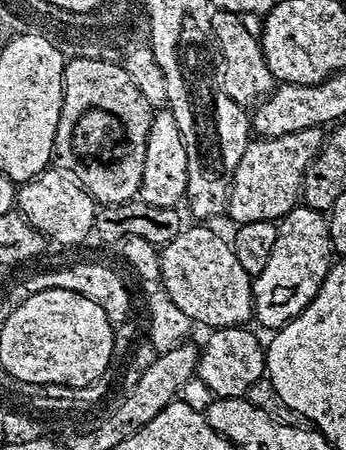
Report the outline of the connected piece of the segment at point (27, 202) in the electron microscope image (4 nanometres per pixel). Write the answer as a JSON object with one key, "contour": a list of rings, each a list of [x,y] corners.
{"contour":[[[47,169],[36,178],[21,184],[16,191],[16,207],[51,244],[74,247],[84,242],[94,231],[96,201],[77,179],[64,171]]]}

